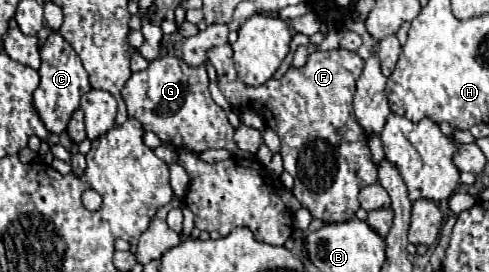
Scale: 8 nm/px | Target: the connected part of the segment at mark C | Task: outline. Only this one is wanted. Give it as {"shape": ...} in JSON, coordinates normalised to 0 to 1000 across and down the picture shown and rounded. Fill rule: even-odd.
{"shape":[[[108,118],[88,184],[84,184],[84,250],[80,250],[80,279],[84,279],[84,309],[67,346],[67,375],[72,397],[84,426],[84,441],[92,449],[100,485],[125,493],[137,471],[137,449],[145,434],[145,419],[162,397],[162,368],[166,353],[186,331],[180,268],[174,265],[166,213],[157,206],[157,191],[145,176],[141,154],[133,154],[129,132],[121,132],[121,118]]]}

